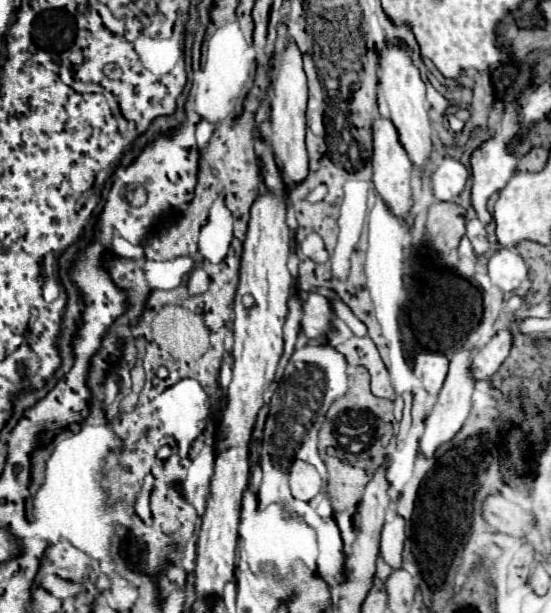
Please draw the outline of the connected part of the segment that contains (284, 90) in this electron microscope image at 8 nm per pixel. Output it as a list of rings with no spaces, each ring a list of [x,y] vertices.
[[[289,43],[275,67],[273,103],[271,103],[271,151],[281,161],[281,177],[285,183],[297,183],[307,177],[305,107],[307,107],[307,81],[301,65],[301,53],[295,47],[295,43]]]

